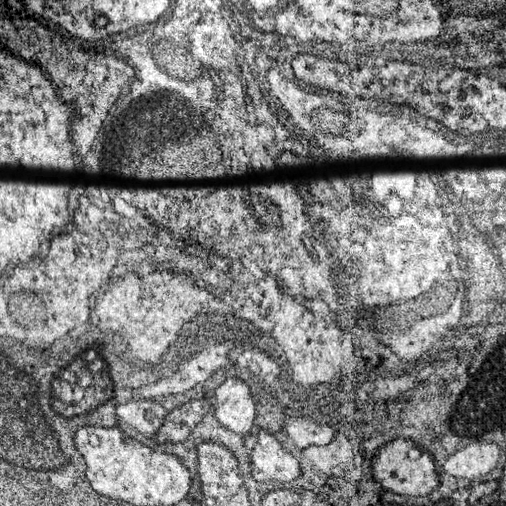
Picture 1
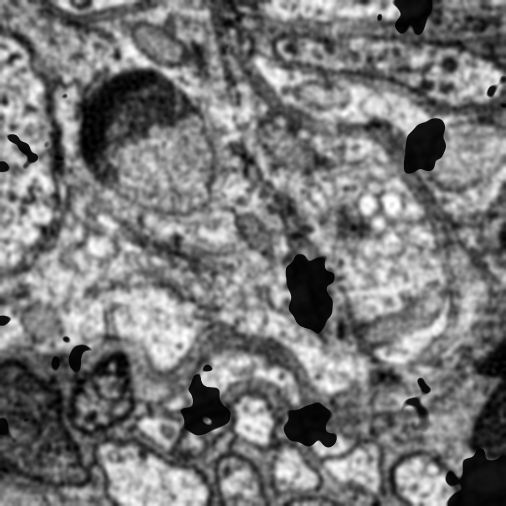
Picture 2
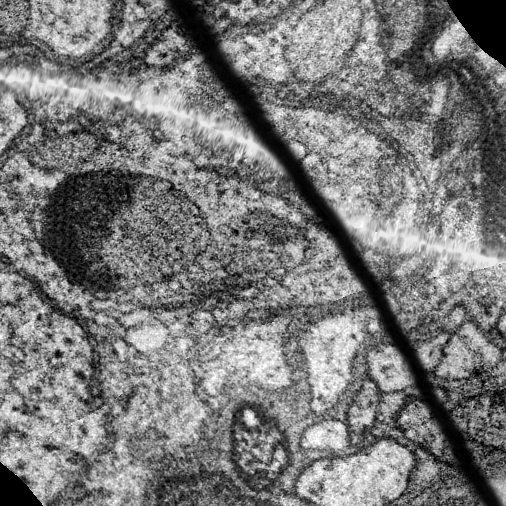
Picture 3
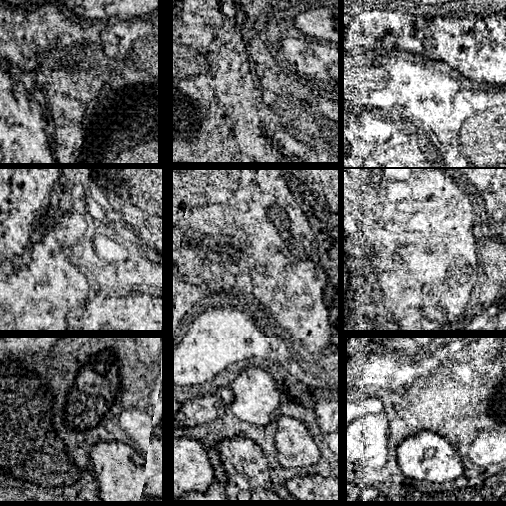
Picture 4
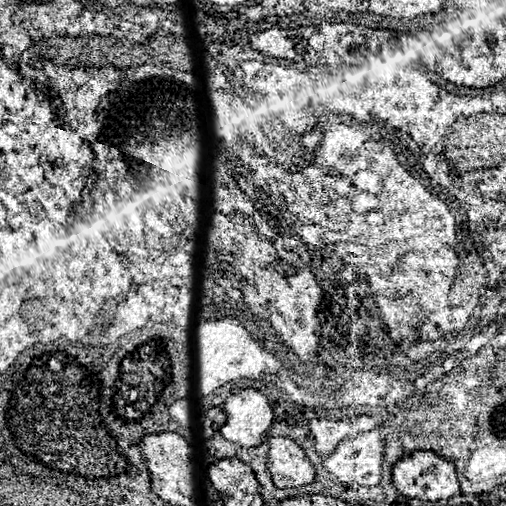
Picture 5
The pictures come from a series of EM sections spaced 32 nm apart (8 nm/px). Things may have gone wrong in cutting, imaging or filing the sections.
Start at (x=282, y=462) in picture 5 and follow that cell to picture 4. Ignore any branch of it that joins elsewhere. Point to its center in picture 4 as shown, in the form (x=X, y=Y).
(x=295, y=448)

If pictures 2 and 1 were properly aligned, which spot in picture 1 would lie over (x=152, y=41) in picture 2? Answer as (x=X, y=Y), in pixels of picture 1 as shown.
(x=169, y=59)

